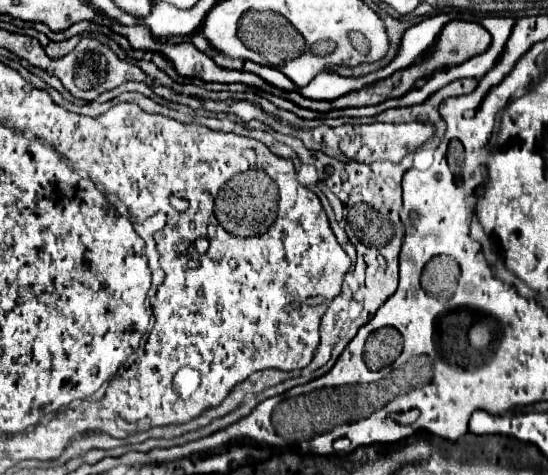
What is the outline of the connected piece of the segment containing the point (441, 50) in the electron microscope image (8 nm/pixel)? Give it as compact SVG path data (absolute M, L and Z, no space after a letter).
M452 21L446 23L444 31L440 31L440 39L436 39L436 47L418 63L410 67L410 89L418 79L432 75L438 69L458 65L478 53L484 53L490 45L490 33L470 21Z

